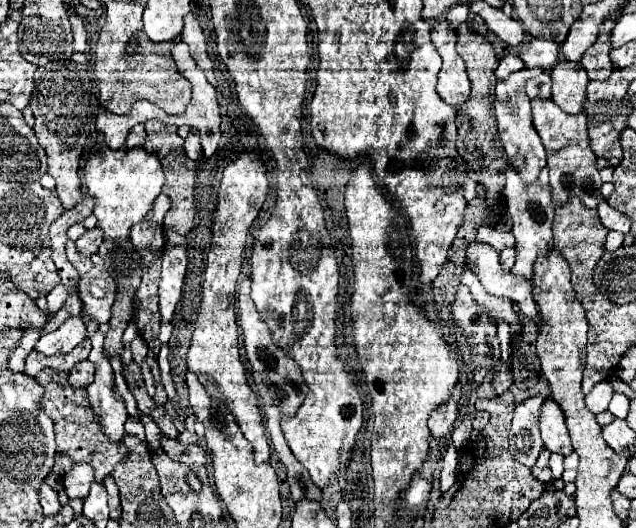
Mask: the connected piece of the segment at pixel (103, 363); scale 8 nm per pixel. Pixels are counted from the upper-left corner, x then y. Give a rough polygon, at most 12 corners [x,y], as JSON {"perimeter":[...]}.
{"perimeter":[[104,335],[90,337],[88,361],[96,377],[88,385],[90,403],[108,439],[126,435],[124,403],[112,393],[114,373],[102,351]]}

